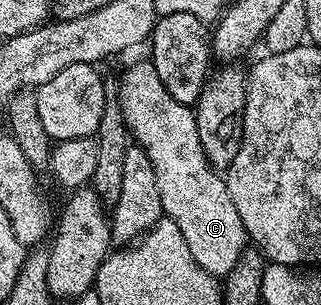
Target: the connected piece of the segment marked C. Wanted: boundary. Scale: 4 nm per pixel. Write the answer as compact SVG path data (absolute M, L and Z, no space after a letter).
M153 61L134 62L122 74L122 83L118 86L116 97L118 107L124 116L124 124L130 132L131 139L138 145L152 162L152 172L156 174L156 188L160 188L160 204L165 217L171 218L184 235L188 244L188 252L200 264L204 272L222 280L238 266L248 246L246 229L240 220L240 212L236 212L236 204L232 204L232 196L228 196L226 179L219 171L214 170L204 156L204 148L200 148L200 132L196 132L194 111L189 106L181 106L172 100L164 84L160 84L160 76L156 76Z

